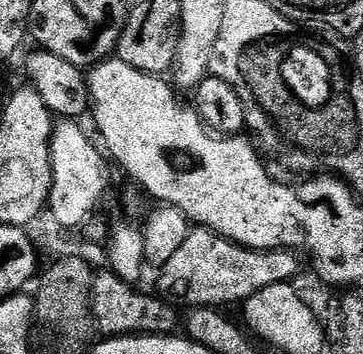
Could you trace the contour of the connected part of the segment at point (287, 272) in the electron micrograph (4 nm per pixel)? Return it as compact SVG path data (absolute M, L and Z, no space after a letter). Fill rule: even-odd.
M194 227L184 239L183 246L159 268L161 277L157 280L156 291L166 301L185 304L189 308L225 306L221 304L241 306L251 294L259 294L259 290L267 290L267 286L290 283L297 272L297 255L293 250L255 252L252 248L241 248L224 240L207 228Z

